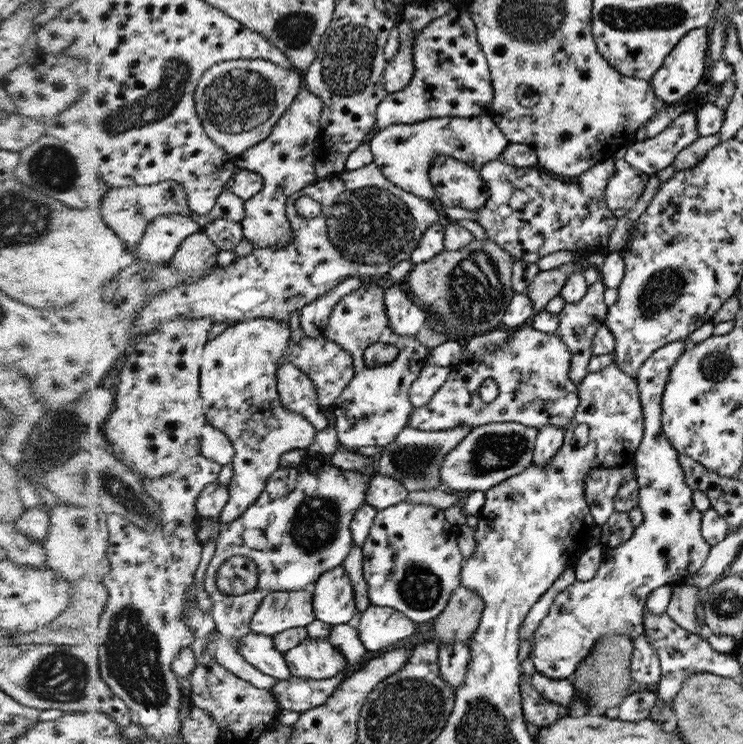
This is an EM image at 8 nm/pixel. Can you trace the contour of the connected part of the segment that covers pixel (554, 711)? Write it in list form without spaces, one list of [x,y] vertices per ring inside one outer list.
[[[523,674],[520,676],[520,688],[527,722],[532,722],[532,724],[542,728],[568,714],[568,710],[564,706],[545,699],[539,691],[531,686],[528,678]]]

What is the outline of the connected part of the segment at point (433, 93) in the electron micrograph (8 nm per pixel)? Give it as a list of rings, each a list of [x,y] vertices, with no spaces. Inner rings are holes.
[[[452,6],[450,14],[444,14],[444,16],[433,20],[427,28],[424,28],[415,36],[412,48],[412,62],[414,62],[415,66],[413,80],[402,90],[388,93],[388,96],[383,99],[378,108],[378,120],[367,134],[366,140],[347,158],[345,170],[358,170],[363,168],[364,165],[370,164],[374,160],[374,155],[371,153],[371,140],[381,130],[389,126],[416,124],[431,118],[472,118],[490,115],[491,110],[494,108],[494,84],[490,82],[491,69],[487,63],[487,56],[484,55],[478,44],[474,21],[464,7]]]

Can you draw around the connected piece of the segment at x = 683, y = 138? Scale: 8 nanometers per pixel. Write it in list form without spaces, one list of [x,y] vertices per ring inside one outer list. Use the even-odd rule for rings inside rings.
[[[686,112],[676,117],[662,133],[628,144],[624,160],[647,175],[657,175],[658,172],[670,166],[682,150],[690,146],[699,137],[698,116]]]

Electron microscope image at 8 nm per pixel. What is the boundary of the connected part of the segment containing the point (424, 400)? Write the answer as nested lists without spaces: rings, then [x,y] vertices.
[[[426,362],[419,377],[411,385],[411,402],[412,406],[421,408],[428,404],[429,401],[438,392],[440,386],[451,374],[451,367],[436,366]]]

